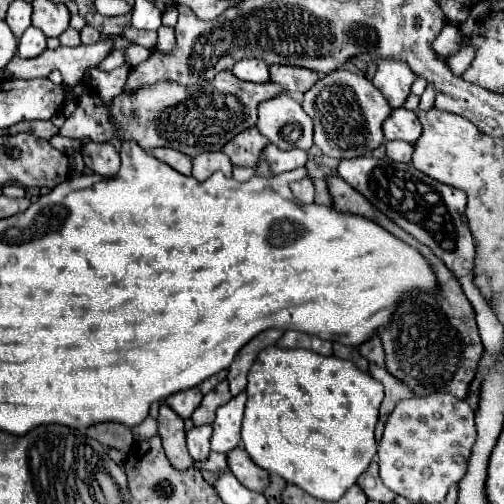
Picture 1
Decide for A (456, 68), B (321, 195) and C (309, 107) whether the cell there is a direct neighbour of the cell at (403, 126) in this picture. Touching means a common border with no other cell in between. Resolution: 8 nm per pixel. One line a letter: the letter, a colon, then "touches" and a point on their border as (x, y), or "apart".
A: apart
B: apart
C: touches (382, 125)

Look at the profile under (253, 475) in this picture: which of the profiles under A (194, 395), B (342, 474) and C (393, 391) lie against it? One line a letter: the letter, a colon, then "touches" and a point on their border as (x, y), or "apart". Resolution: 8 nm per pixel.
A: apart
B: touches (254, 462)
C: apart

